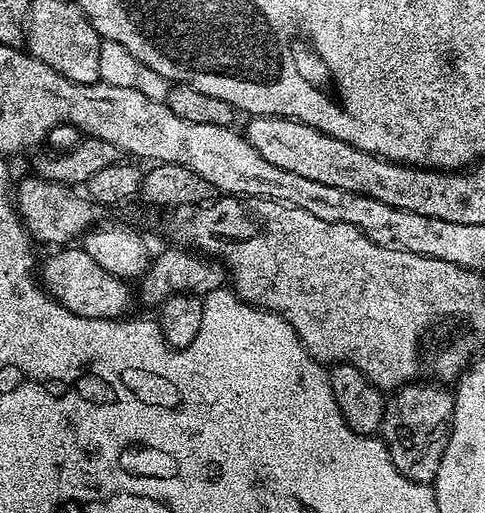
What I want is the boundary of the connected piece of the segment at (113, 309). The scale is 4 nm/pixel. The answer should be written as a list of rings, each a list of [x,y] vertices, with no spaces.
[[[63,247],[47,262],[41,265],[41,284],[55,300],[59,301],[69,311],[89,319],[119,319],[133,305],[133,293],[127,290],[128,282],[124,278],[105,271],[82,247]]]

